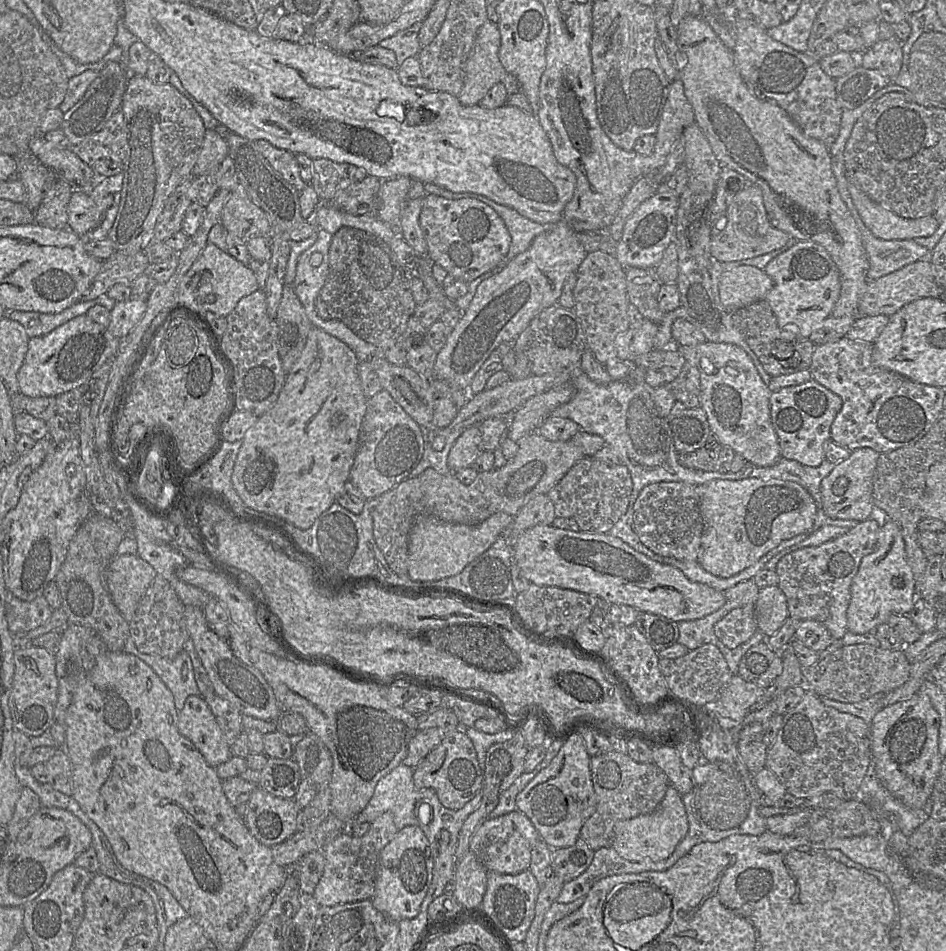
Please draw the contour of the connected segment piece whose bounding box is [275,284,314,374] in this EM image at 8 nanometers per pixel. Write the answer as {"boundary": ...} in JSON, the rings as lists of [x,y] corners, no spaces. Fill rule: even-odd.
{"boundary":[[[285,284],[283,287],[275,321],[279,329],[279,355],[287,374],[300,357],[308,334],[314,327],[292,284]]]}

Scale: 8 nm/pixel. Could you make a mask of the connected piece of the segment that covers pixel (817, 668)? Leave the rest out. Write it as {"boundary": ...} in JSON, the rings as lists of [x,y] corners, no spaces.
{"boundary":[[[870,644],[842,645],[816,664],[803,669],[804,685],[820,697],[856,703],[903,685],[909,679],[910,664],[903,650],[890,651]]]}

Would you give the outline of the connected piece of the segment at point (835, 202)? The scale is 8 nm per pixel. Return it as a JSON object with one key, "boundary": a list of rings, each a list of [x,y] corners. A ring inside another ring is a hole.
{"boundary":[[[696,15],[686,17],[680,22],[680,24],[677,26],[677,29],[678,50],[682,54],[682,69],[679,71],[677,79],[681,80],[683,83],[685,96],[693,108],[694,122],[701,128],[701,130],[705,134],[716,159],[719,161],[722,168],[732,169],[742,174],[753,185],[756,185],[761,189],[764,207],[767,212],[769,221],[773,227],[786,232],[791,238],[794,238],[798,241],[810,241],[817,243],[829,253],[839,270],[841,282],[840,295],[831,315],[834,317],[842,317],[844,315],[855,314],[855,312],[857,312],[859,300],[869,283],[869,262],[856,222],[839,193],[837,181],[832,171],[831,153],[829,150],[829,146],[825,145],[822,141],[818,139],[811,138],[805,135],[801,131],[801,129],[792,121],[792,119],[789,117],[785,110],[783,110],[781,107],[771,101],[759,99],[748,89],[735,65],[732,49],[729,49],[727,46],[724,45],[724,43],[720,40],[712,27],[709,25],[709,23],[702,16]]]}

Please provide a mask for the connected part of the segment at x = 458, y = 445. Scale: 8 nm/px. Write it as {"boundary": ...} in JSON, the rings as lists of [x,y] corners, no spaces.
{"boundary":[[[470,426],[457,439],[448,456],[452,472],[471,468],[478,456],[484,452],[479,426]]]}

